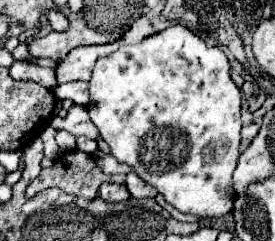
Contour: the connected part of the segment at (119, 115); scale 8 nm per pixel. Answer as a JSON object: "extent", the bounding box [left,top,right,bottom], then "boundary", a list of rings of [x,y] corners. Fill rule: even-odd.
{"extent":[88,24,242,218],"boundary":[[[176,24],[170,26],[158,34],[152,34],[148,38],[144,38],[138,44],[126,44],[120,46],[116,52],[112,52],[110,56],[104,56],[96,62],[92,78],[90,78],[90,104],[88,104],[88,114],[92,118],[92,122],[96,124],[100,138],[110,146],[114,158],[118,158],[120,162],[128,164],[144,182],[152,184],[164,198],[168,204],[172,204],[176,210],[184,212],[184,214],[194,214],[200,218],[222,218],[226,214],[232,212],[232,202],[234,202],[234,188],[232,188],[232,172],[238,164],[238,156],[240,156],[240,128],[242,128],[242,120],[240,120],[240,100],[242,94],[236,88],[236,84],[230,78],[230,64],[226,54],[220,48],[210,48],[206,46],[206,42],[196,36],[190,28]]]}

